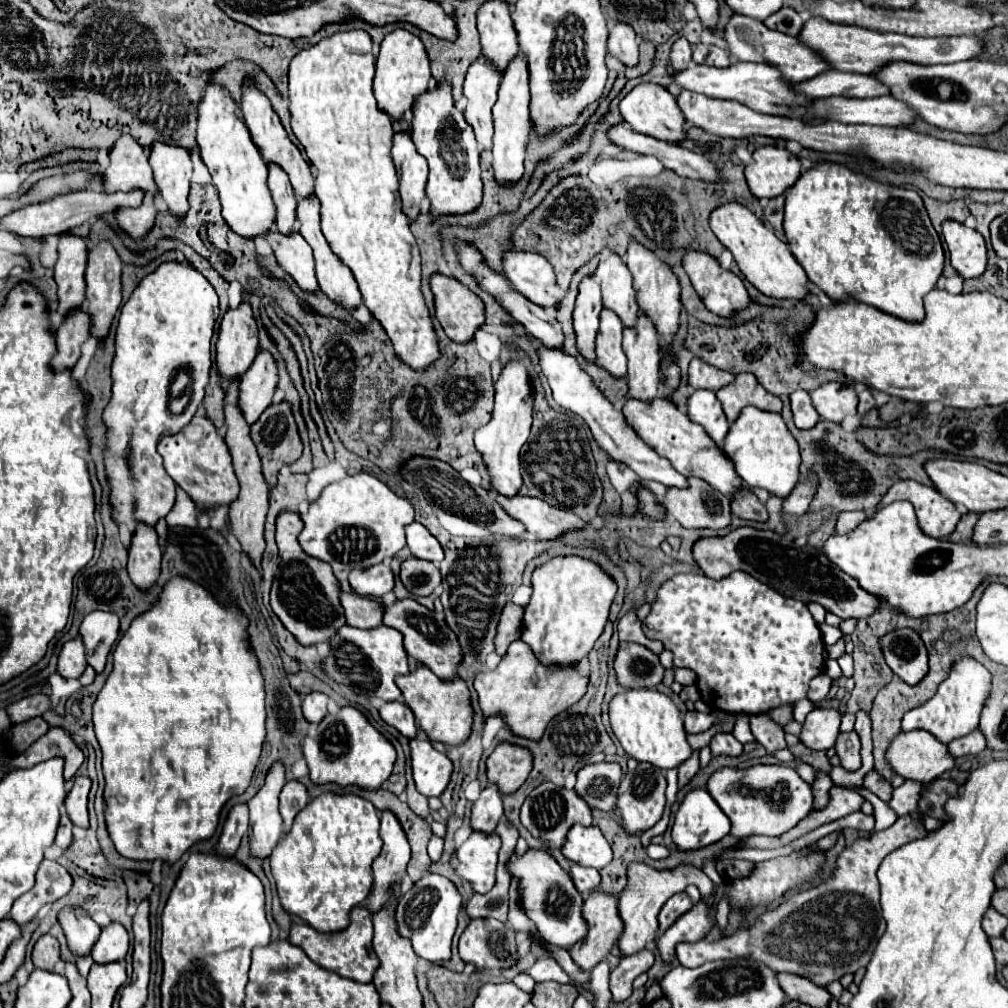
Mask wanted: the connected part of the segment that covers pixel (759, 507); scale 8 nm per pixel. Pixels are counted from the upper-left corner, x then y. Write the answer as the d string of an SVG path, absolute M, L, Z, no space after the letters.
M746 489L742 491L742 495L738 495L738 499L732 501L732 513L740 519L750 519L750 521L768 521L768 511L766 507L756 499L756 495Z

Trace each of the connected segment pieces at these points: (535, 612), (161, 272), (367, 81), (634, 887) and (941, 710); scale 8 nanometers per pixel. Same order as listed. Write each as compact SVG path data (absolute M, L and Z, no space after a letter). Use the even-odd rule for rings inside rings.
M554 557L532 575L532 599L524 611L522 641L548 667L578 665L588 657L608 621L616 583L596 563L580 557Z
M164 263L154 273L146 275L120 311L120 321L116 329L116 357L112 363L112 397L102 415L106 423L104 469L110 485L112 521L116 525L124 525L128 529L128 535L134 535L136 531L128 549L128 575L140 591L150 591L160 577L162 553L158 545L158 535L150 527L154 527L162 517L166 517L176 503L176 483L166 475L162 467L162 457L156 453L156 445L162 437L180 433L182 427L190 423L198 405L204 399L204 387L210 377L210 339L214 333L216 317L216 291L202 277L202 273L182 263ZM178 379L184 381L186 387L184 391L180 391L178 397L172 397L170 389L172 383Z
M364 31L336 33L300 51L290 63L290 113L292 131L302 143L310 163L318 169L316 197L322 205L322 231L334 255L352 271L358 281L364 305L380 321L388 333L396 357L414 371L426 371L440 359L440 343L434 331L428 307L420 291L420 255L416 239L410 233L408 219L398 201L398 175L390 157L392 149L392 121L378 111L374 91L374 55L372 39ZM324 169L336 177L324 177Z
M632 863L630 865L630 891L624 891L618 899L618 915L624 923L624 929L616 941L622 957L634 955L642 951L644 947L650 947L652 941L658 935L658 911L662 905L688 885L696 885L702 901L706 907L714 907L714 883L706 877L706 873L698 871L696 867L676 867L674 871L656 871L644 863Z
M962 657L958 663L954 663L948 679L940 683L938 693L926 705L916 707L904 715L902 731L922 729L932 733L940 743L946 743L946 745L954 739L970 735L980 723L980 711L984 707L984 699L990 689L990 679L992 675L978 661L970 657Z

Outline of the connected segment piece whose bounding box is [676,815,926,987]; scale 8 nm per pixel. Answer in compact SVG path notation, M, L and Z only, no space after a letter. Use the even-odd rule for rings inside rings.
M904 815L884 831L874 831L870 837L858 837L838 855L836 867L826 881L790 895L780 905L762 913L748 929L738 929L718 941L700 939L694 943L680 943L676 947L680 965L700 967L706 961L716 959L754 957L768 967L774 967L774 971L796 973L814 981L818 987L840 979L844 973L866 967L880 935L886 931L878 907L880 887L876 871L888 853L912 839L922 839L924 835L926 829L914 817Z

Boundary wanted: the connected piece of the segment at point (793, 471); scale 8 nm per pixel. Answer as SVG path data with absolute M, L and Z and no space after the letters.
M744 407L738 419L730 425L722 449L734 461L738 475L748 487L760 487L784 499L798 483L798 443L786 429L780 413L768 413L758 407Z

